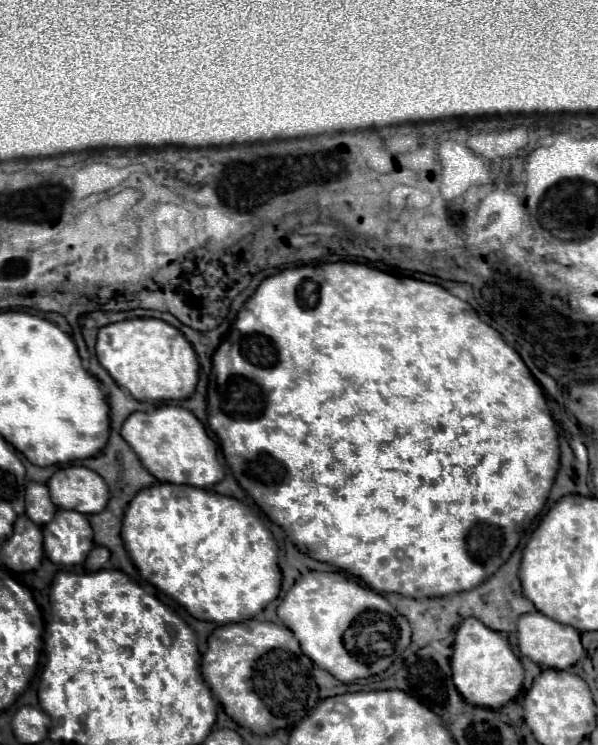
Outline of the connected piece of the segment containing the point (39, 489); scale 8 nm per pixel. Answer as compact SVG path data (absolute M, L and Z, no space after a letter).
M28 483L26 487L26 515L36 525L46 525L52 521L56 513L56 505L50 501L50 493L46 485Z

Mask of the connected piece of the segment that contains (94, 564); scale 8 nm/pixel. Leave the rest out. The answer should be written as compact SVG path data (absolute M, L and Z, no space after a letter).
M94 547L86 559L86 569L88 571L100 571L104 567L108 567L110 561L110 553L106 547Z

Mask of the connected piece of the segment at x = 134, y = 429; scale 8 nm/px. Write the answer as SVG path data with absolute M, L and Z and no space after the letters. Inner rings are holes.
M164 405L152 413L132 413L122 425L122 437L134 449L144 469L162 483L210 489L224 477L224 469L218 463L216 443L208 437L196 415L184 407Z

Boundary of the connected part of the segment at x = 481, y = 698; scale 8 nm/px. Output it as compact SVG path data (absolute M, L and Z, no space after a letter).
M468 617L458 627L452 649L452 679L468 703L488 709L500 709L520 693L524 669L520 659L510 649L506 635L488 629L476 617Z

